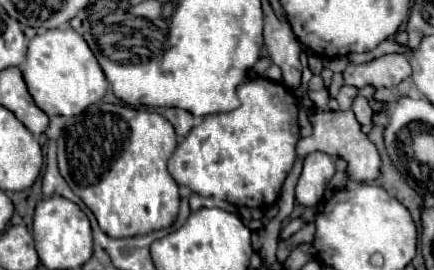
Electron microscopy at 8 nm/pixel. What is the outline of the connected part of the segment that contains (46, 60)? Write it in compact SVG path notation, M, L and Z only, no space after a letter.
M73 28L47 30L45 34L37 34L29 42L23 78L35 104L47 116L75 116L87 106L99 102L107 90L107 78L101 66L97 64L83 36L77 34Z

